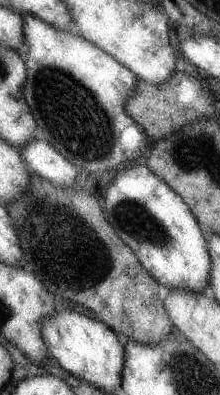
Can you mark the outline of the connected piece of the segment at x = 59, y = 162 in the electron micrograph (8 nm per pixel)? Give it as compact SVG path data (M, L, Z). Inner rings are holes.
M36 138L20 151L32 175L50 180L62 188L72 188L72 185L76 185L78 169L52 145Z

